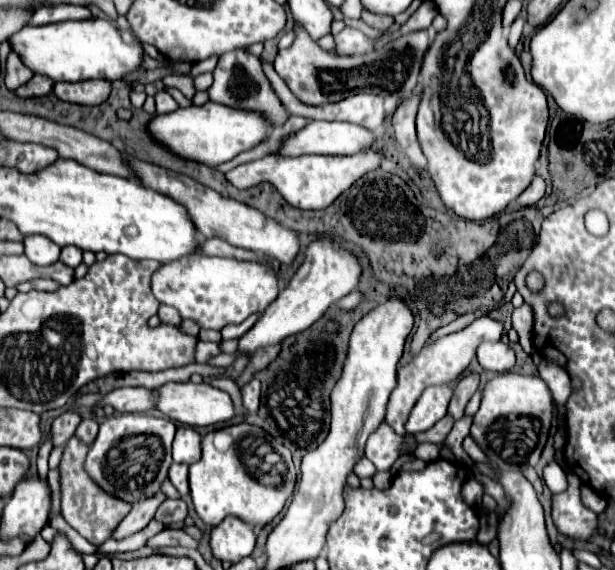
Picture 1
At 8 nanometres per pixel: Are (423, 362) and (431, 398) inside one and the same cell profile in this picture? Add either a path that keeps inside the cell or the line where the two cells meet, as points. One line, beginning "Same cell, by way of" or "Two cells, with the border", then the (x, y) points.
Two cells, with the border (406, 436), (405, 422), (408, 420), (414, 405), (418, 402), (424, 389), (432, 385), (452, 384)

